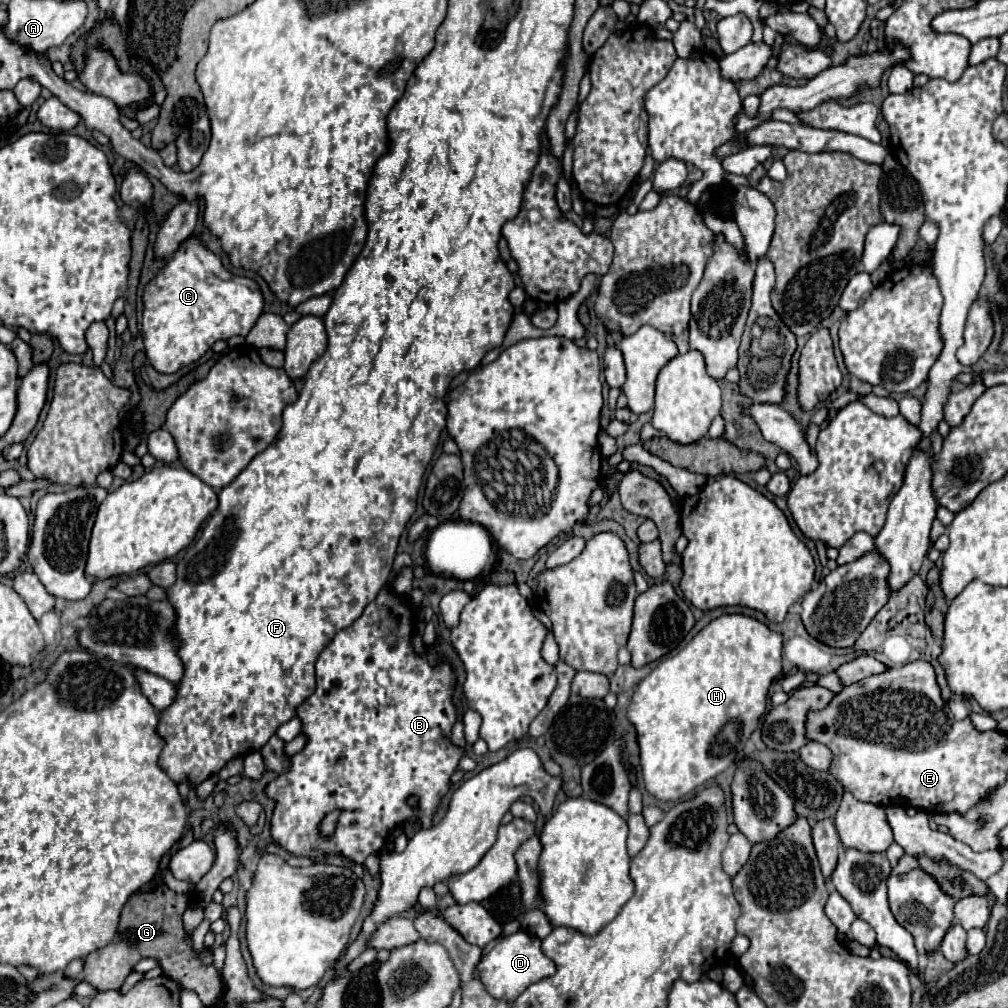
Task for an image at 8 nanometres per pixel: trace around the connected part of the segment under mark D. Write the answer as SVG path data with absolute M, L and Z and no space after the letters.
M524 929L508 935L504 941L500 941L488 955L482 957L482 961L478 963L480 969L480 981L484 983L486 991L496 997L496 999L504 999L504 1001L514 1001L528 985L554 975L556 971L556 963L546 957L542 953L542 941L536 935L526 933Z

